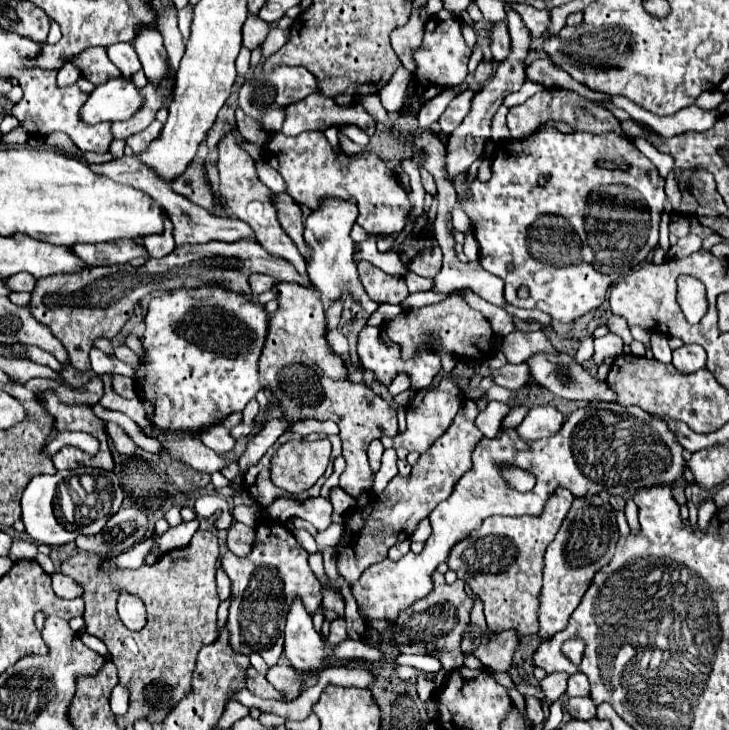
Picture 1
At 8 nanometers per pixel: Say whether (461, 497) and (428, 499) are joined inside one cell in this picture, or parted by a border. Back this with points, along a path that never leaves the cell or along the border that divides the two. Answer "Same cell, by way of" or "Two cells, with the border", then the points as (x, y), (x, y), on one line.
Two cells, with the border (429, 518), (431, 511), (439, 503), (446, 501), (451, 496), (457, 481), (467, 471), (471, 470), (473, 466), (473, 451), (484, 438)

